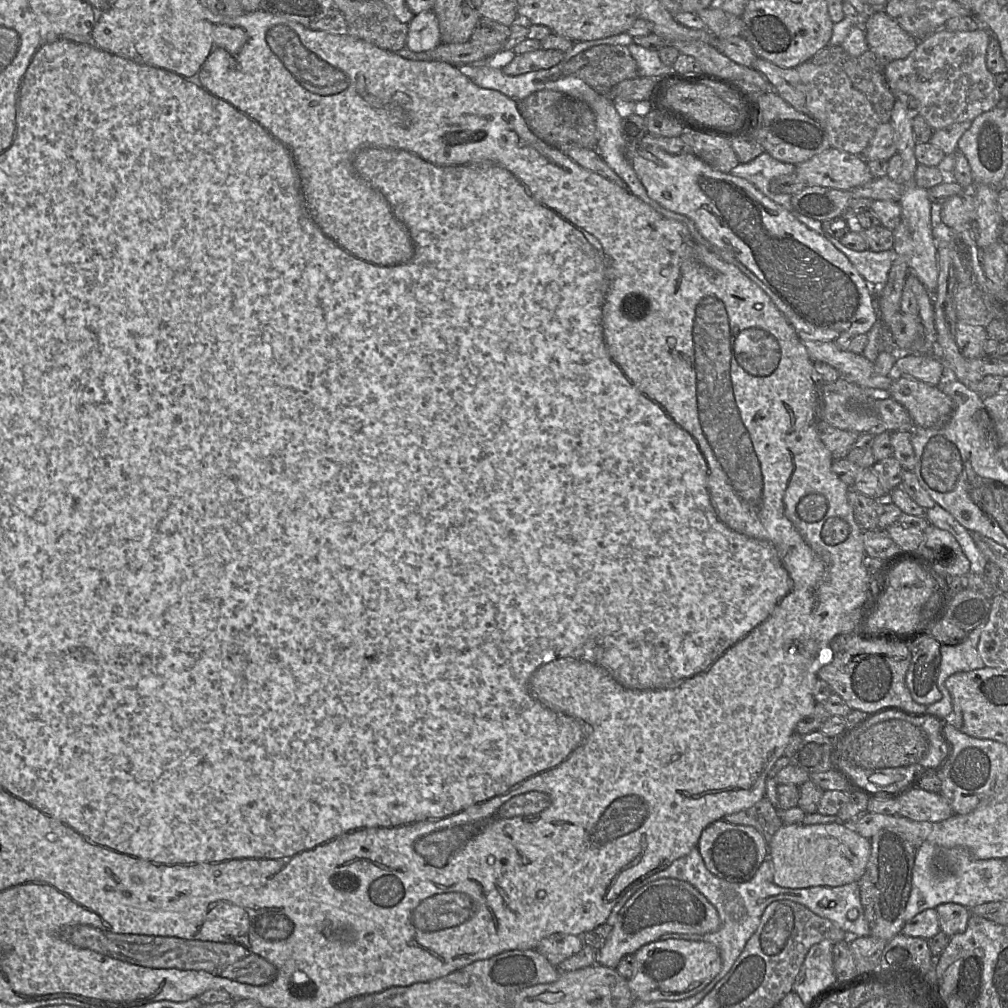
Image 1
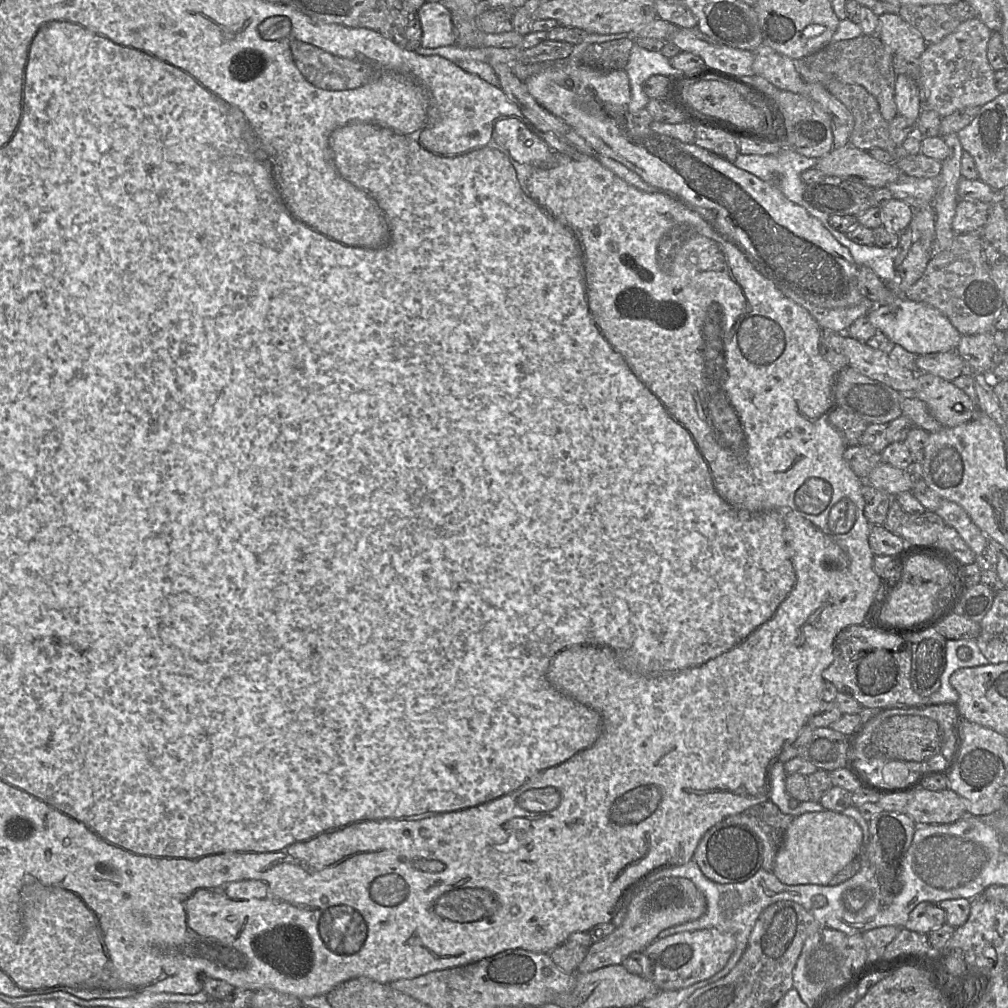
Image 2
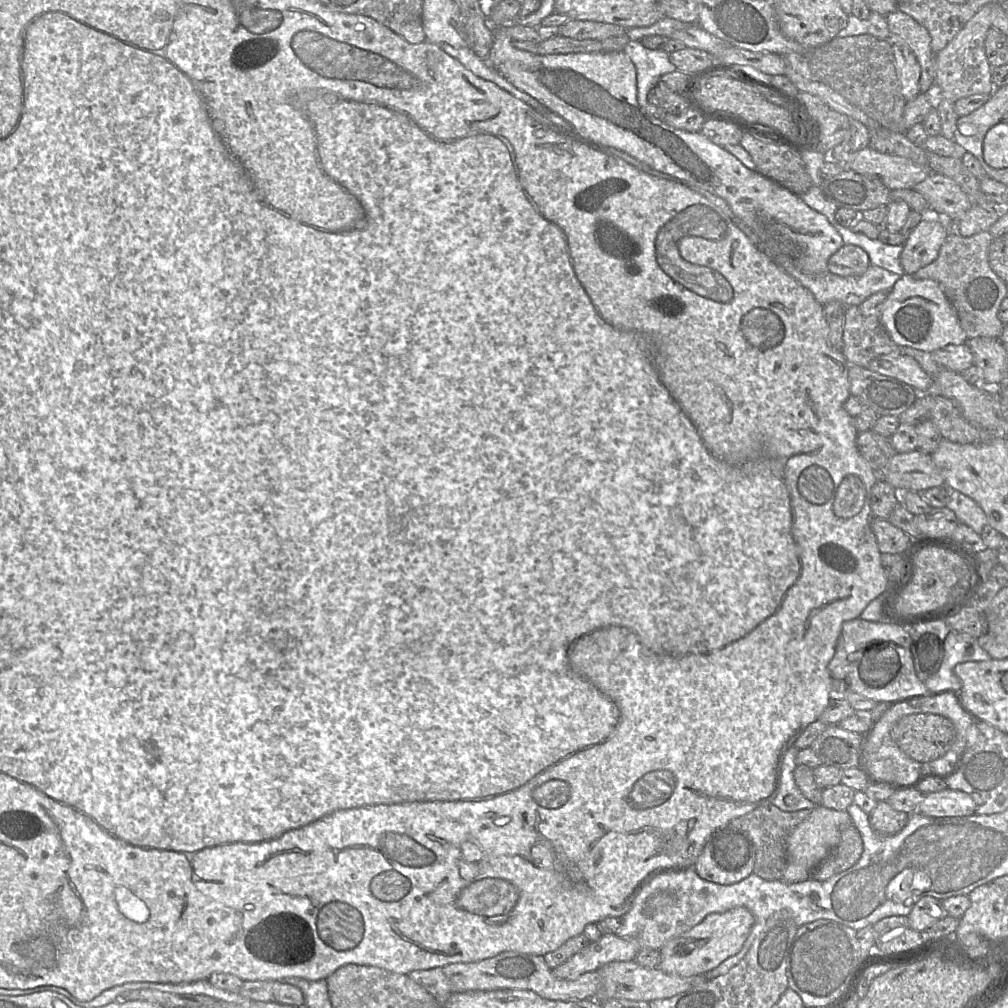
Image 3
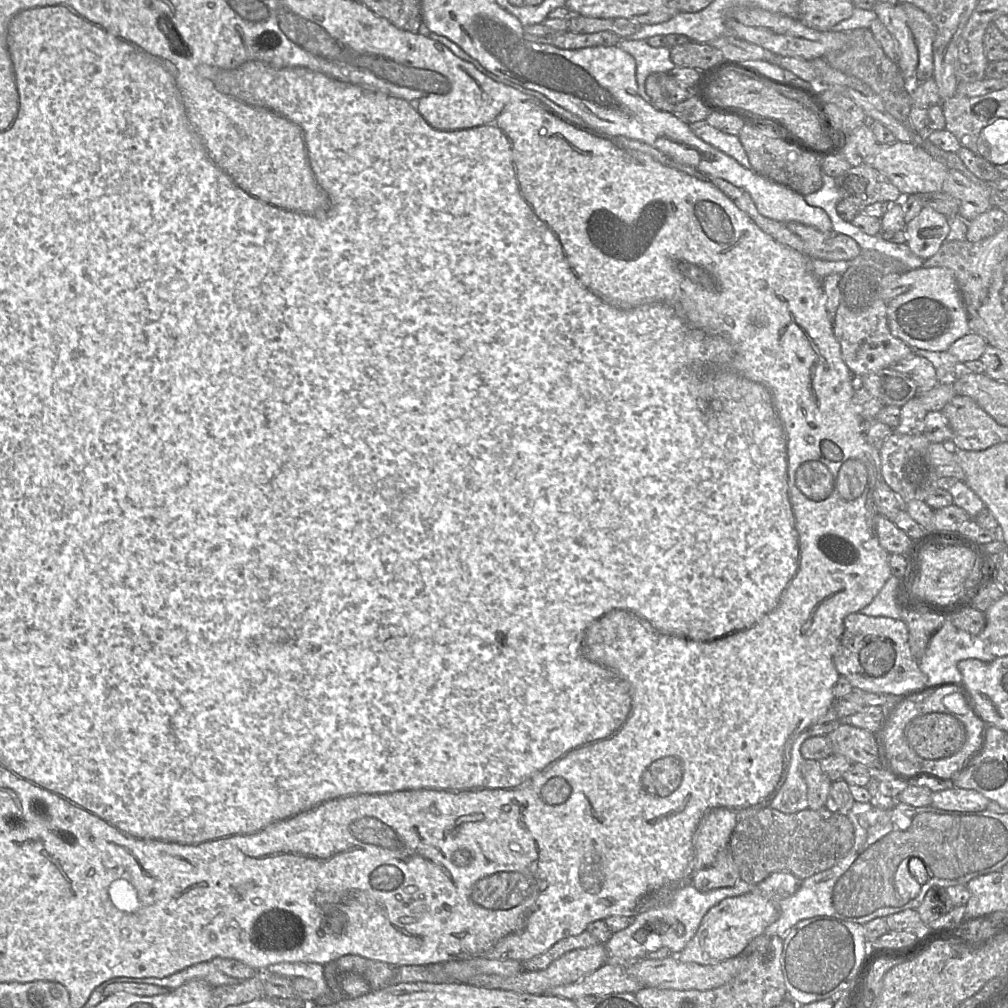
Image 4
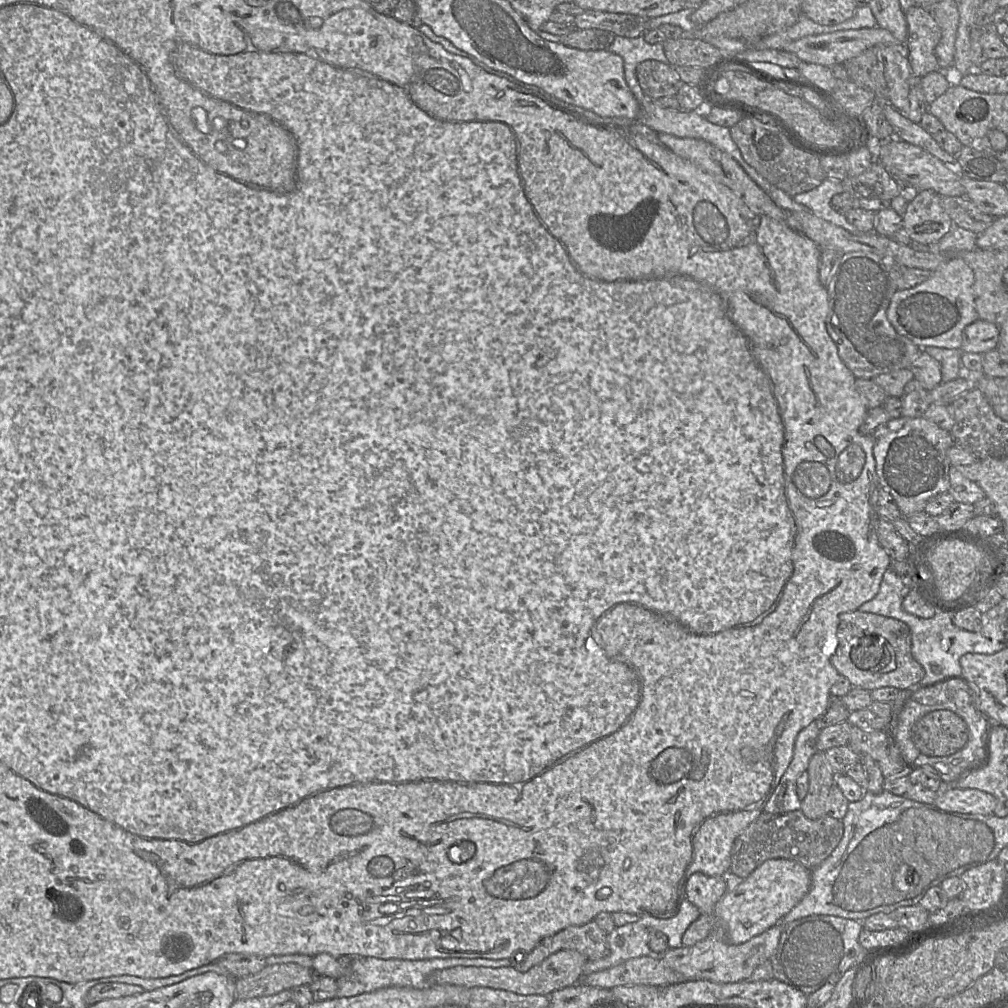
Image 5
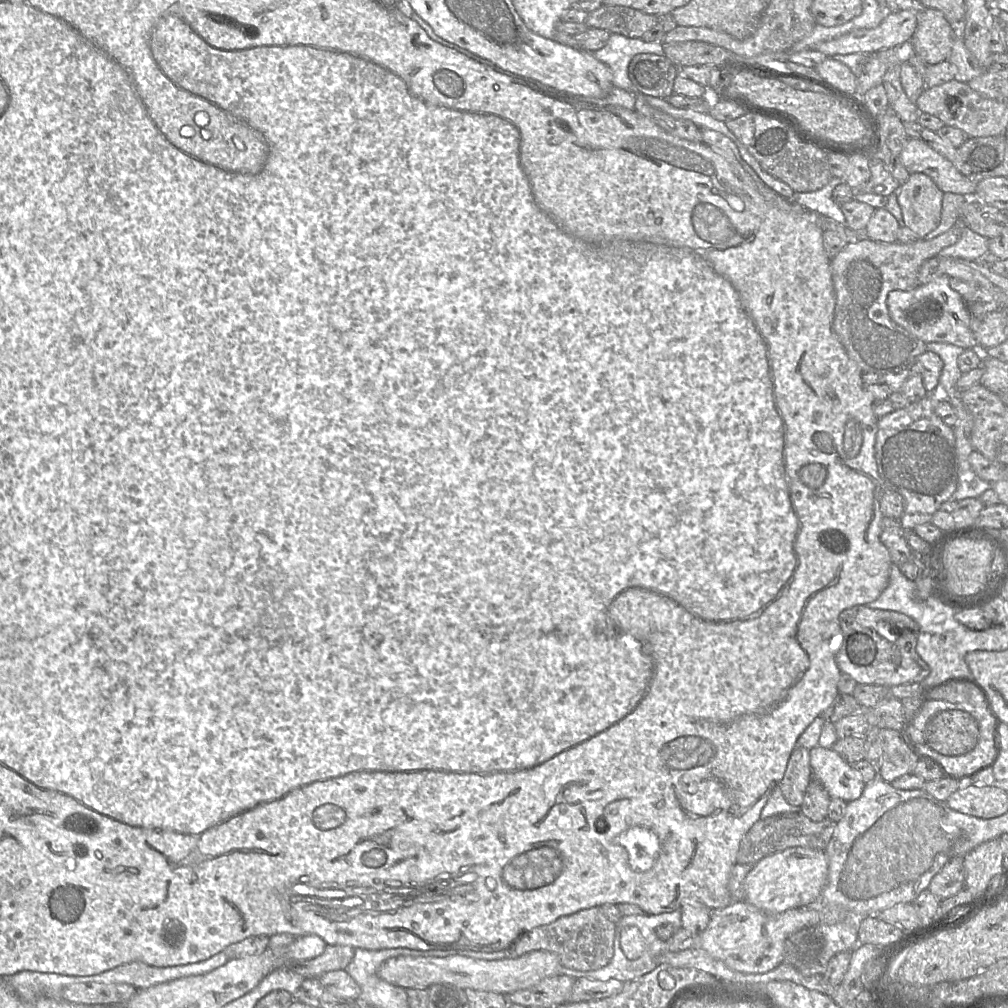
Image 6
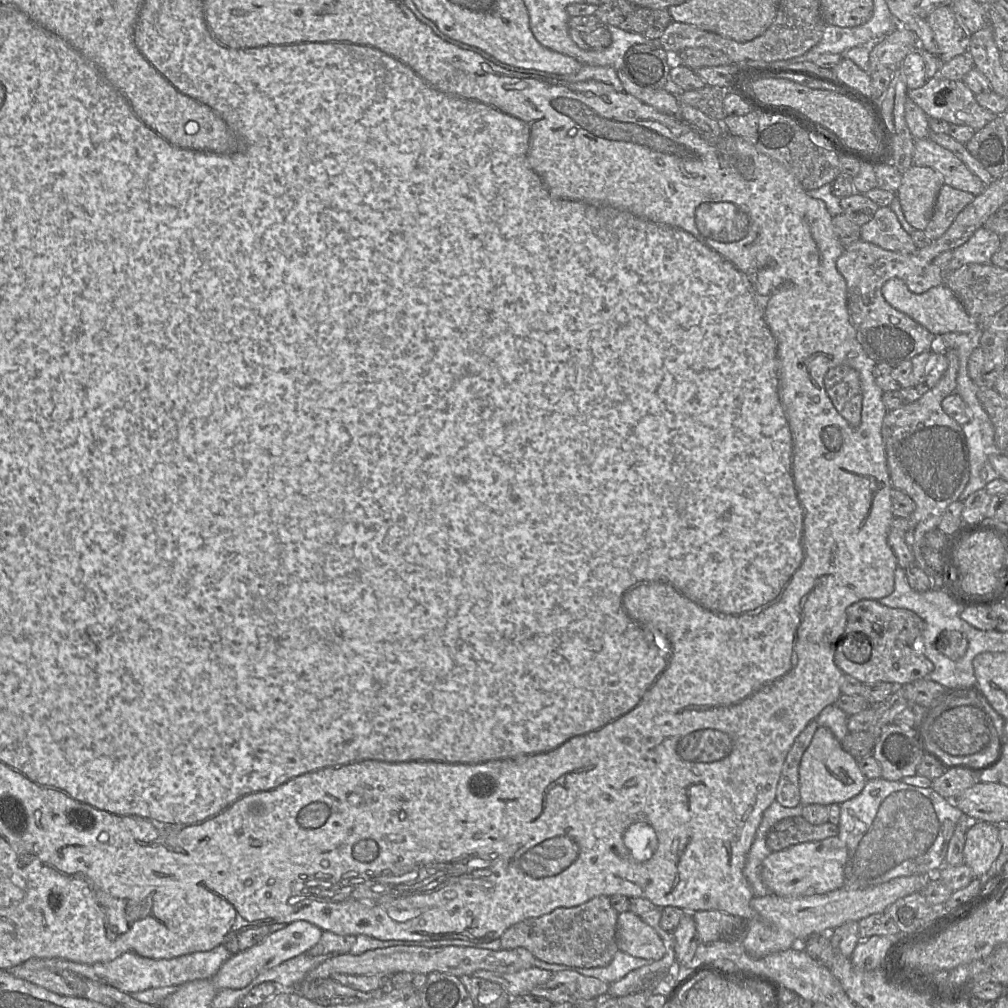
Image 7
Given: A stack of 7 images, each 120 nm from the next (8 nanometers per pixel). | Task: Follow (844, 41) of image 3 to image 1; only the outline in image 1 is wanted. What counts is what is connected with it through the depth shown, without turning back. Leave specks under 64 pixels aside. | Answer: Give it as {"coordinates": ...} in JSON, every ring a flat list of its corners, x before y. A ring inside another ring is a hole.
{"coordinates":[[828,45,810,61,816,65,832,63,842,68,854,87,871,102,880,123,890,122,896,97,886,82,884,69,870,49,855,57,847,53,841,45]]}

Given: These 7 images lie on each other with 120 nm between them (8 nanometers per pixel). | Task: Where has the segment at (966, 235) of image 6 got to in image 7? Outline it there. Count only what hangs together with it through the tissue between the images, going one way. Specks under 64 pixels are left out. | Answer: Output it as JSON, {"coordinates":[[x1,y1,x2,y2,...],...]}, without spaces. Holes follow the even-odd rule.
{"coordinates":[[985,227,978,229,967,242,953,250,945,274,967,264,991,264,993,255,1001,248,1002,239,1003,237]]}

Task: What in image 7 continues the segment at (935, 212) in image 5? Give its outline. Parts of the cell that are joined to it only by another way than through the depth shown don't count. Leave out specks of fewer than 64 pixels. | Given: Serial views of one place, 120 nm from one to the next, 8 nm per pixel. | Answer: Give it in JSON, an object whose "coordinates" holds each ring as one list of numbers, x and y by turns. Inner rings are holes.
{"coordinates":[[912,165,902,174,896,196,906,221,915,230,924,231,927,227,943,185,942,175,930,167]]}

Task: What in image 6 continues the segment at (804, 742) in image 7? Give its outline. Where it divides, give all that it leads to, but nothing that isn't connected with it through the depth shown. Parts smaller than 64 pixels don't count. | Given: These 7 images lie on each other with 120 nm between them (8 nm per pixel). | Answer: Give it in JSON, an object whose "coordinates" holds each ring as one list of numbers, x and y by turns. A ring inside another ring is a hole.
{"coordinates":[[796,746,779,783,783,796,789,804,800,806,812,778,809,750]]}

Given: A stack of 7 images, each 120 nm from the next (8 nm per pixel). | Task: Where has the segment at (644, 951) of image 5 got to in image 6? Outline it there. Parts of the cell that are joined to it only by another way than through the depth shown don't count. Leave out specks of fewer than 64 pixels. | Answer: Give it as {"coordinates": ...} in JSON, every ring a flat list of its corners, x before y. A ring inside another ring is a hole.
{"coordinates":[[647,915,623,916,616,924,614,939,614,955,612,960,604,967,597,970,580,971,561,967,561,974,577,978,607,981,616,979,628,983,651,972,658,965,658,958,667,951,667,943,660,940,656,933,645,924],[624,927,637,927,646,940,647,948,643,955,636,960,629,960,621,949,619,942,620,930]]}

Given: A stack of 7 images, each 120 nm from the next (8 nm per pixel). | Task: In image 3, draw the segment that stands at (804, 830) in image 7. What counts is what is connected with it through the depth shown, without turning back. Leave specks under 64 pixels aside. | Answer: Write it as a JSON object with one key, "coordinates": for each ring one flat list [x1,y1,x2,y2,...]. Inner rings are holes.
{"coordinates":[[771,802,763,803,753,811,732,819,734,827,745,831,755,847,755,864,753,873,767,881,782,880,786,868,787,839,792,830,811,813,812,809,794,812,782,811],[854,824,847,826,841,833,839,844,812,873,811,879,825,881,854,866,863,853,863,840]]}

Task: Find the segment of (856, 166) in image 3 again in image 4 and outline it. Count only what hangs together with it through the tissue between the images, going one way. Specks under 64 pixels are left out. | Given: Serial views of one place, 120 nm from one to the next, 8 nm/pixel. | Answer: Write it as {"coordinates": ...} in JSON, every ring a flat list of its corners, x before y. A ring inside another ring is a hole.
{"coordinates":[[895,141,888,145,875,145,875,152,865,164,871,165,884,175,902,195,941,192,949,169,930,156,915,143]]}

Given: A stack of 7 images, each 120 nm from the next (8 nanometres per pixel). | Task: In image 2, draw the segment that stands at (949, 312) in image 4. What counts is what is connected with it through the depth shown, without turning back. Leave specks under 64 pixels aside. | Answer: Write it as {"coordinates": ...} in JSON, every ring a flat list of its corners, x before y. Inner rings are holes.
{"coordinates":[[898,292,891,305,874,305,866,315,879,335,915,355,956,350,962,336,939,310,925,303,910,301]]}

